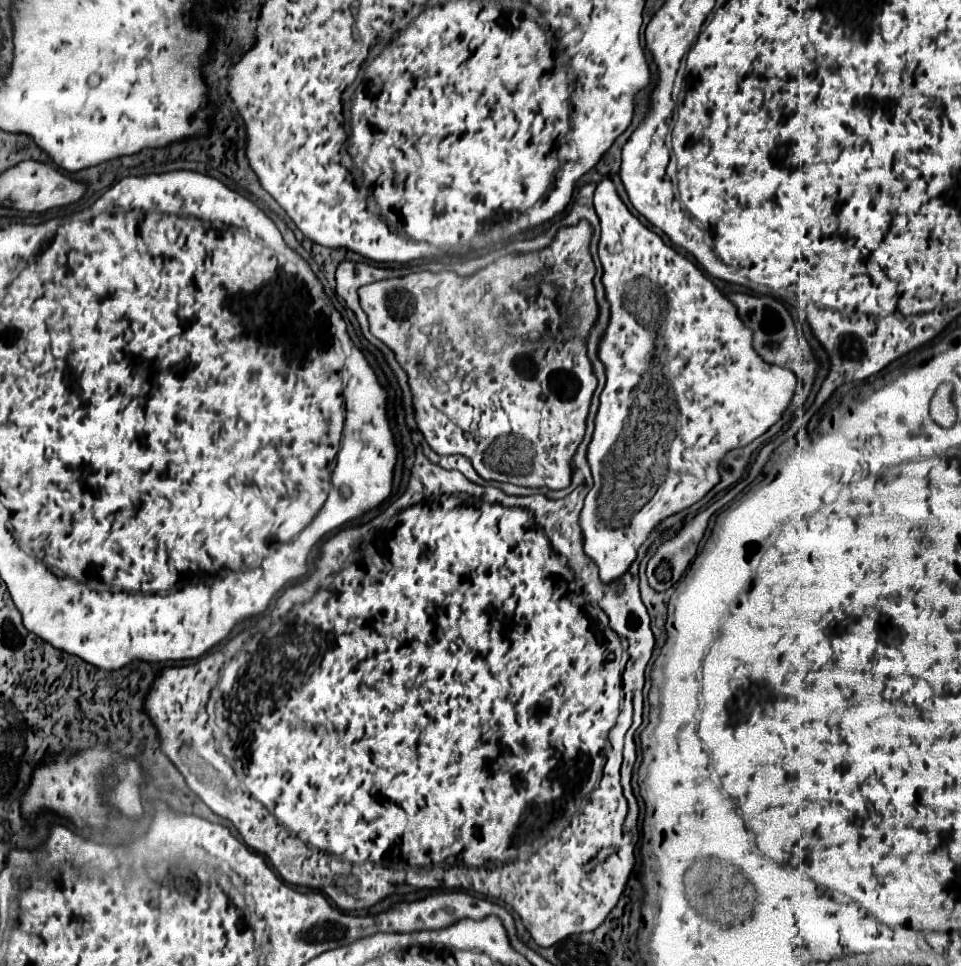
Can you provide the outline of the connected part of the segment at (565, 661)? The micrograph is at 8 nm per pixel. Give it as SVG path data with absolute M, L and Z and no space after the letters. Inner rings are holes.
M418 445L415 449L416 462L414 462L414 468L412 468L412 476L410 476L410 484L406 488L406 492L386 508L386 512L382 512L378 518L374 518L370 524L366 526L360 526L360 528L348 528L348 530L342 530L336 538L332 538L328 544L332 548L326 550L326 544L324 544L324 554L320 556L320 566L316 570L314 576L310 576L306 582L298 584L298 586L292 586L286 590L286 594L278 600L276 608L268 614L264 614L260 618L260 622L254 626L254 628L245 629L242 634L244 635L244 646L242 650L236 654L236 658L232 658L224 668L222 668L222 676L218 678L220 680L220 690L222 690L222 704L216 708L220 712L220 730L222 734L216 734L214 730L208 728L208 714L206 714L206 704L208 704L208 692L212 692L213 688L217 685L217 676L220 670L216 670L212 666L212 658L206 656L204 660L196 662L196 664L190 664L190 666L172 666L172 668L164 668L158 676L158 680L154 682L154 688L150 690L148 698L146 698L146 710L148 710L148 716L154 720L158 732L160 732L160 738L162 738L162 750L168 754L168 758L176 764L176 768L184 774L186 778L186 784L190 786L190 790L194 794L198 794L204 804L216 812L218 816L230 820L236 830L240 832L240 836L244 838L244 842L256 850L256 852L262 852L270 858L272 866L280 872L280 876L290 882L290 884L296 884L296 886L304 886L304 888L310 888L310 890L316 890L328 898L332 898L332 902L340 908L340 910L362 910L362 908L370 908L374 906L376 902L384 900L388 894L406 894L406 892L412 892L416 888L444 888L444 890L466 890L466 892L478 892L478 894L484 894L484 896L494 896L494 898L500 898L502 902L506 902L508 906L512 906L520 916L522 916L522 924L526 926L526 930L532 934L532 938L536 940L538 946L552 946L560 940L564 940L566 936L570 934L578 934L578 932L592 932L596 930L602 920L612 912L612 908L616 906L616 902L620 900L626 884L628 884L628 878L634 870L634 864L636 864L636 858L634 858L634 848L632 850L622 850L622 842L624 842L624 830L620 826L620 822L624 824L626 816L628 816L628 802L624 798L624 792L622 792L622 786L620 786L620 766L623 761L623 747L624 739L628 728L633 723L633 704L632 704L632 690L627 690L626 680L644 680L644 670L648 666L648 660L652 658L652 648L654 648L654 634L650 630L650 616L646 612L646 606L642 604L640 600L640 592L638 592L638 562L628 570L626 576L622 576L620 580L616 580L614 584L602 584L598 580L598 572L594 568L594 564L584 556L582 552L582 534L580 534L580 526L578 526L578 514L582 510L582 504L584 504L584 496L588 494L590 490L590 482L586 484L580 484L576 486L566 498L560 498L560 500L550 500L546 498L544 494L534 494L534 496L528 496L528 488L522 488L522 486L514 486L514 484L500 484L500 482L492 482L492 486L496 488L482 488L486 484L486 480L482 480L468 458L464 456L442 456L440 458L440 466L432 464L426 456L424 456L422 446ZM352 534L360 534L360 548L356 548L356 542L352 542ZM586 594L596 594L596 600L586 600ZM428 866L428 876L432 876L432 882L408 882L408 870L412 868L412 872L420 872L420 868L426 868Z

